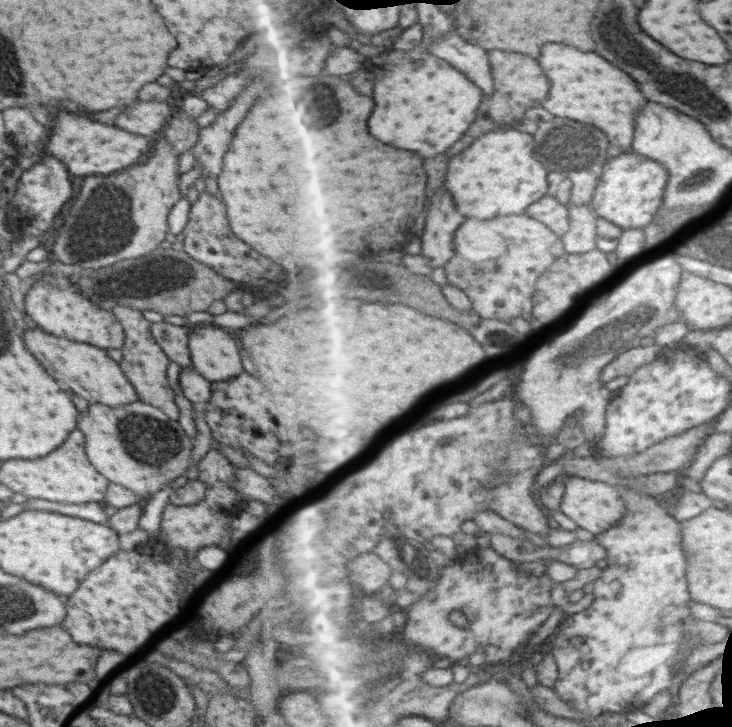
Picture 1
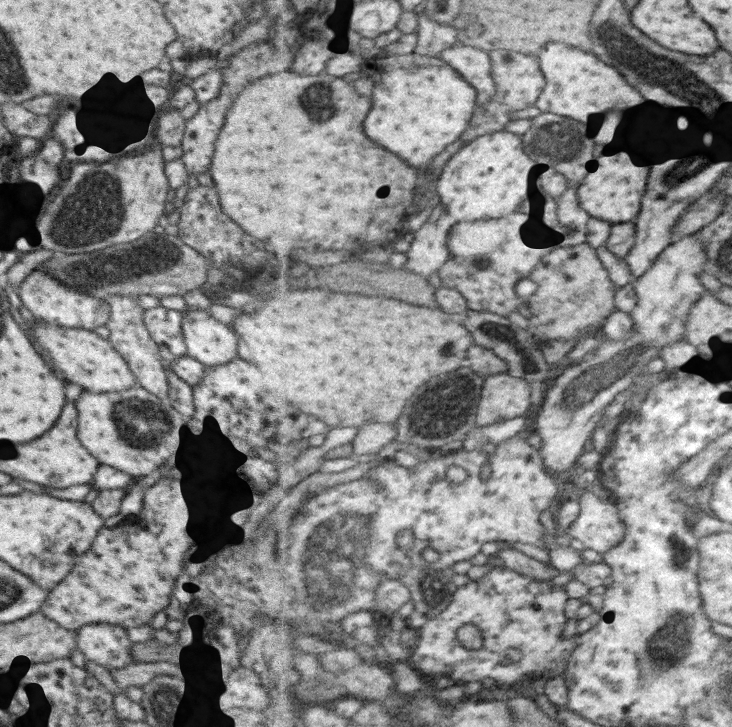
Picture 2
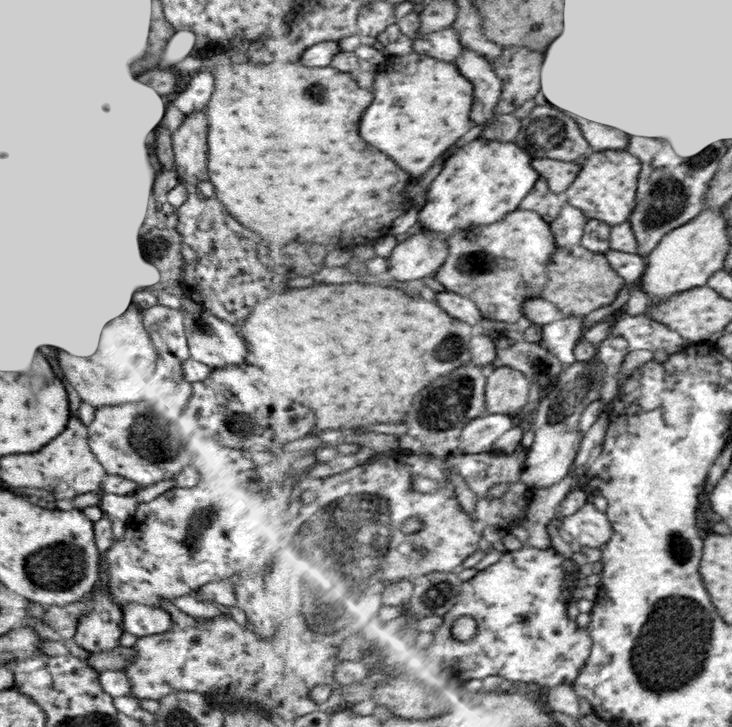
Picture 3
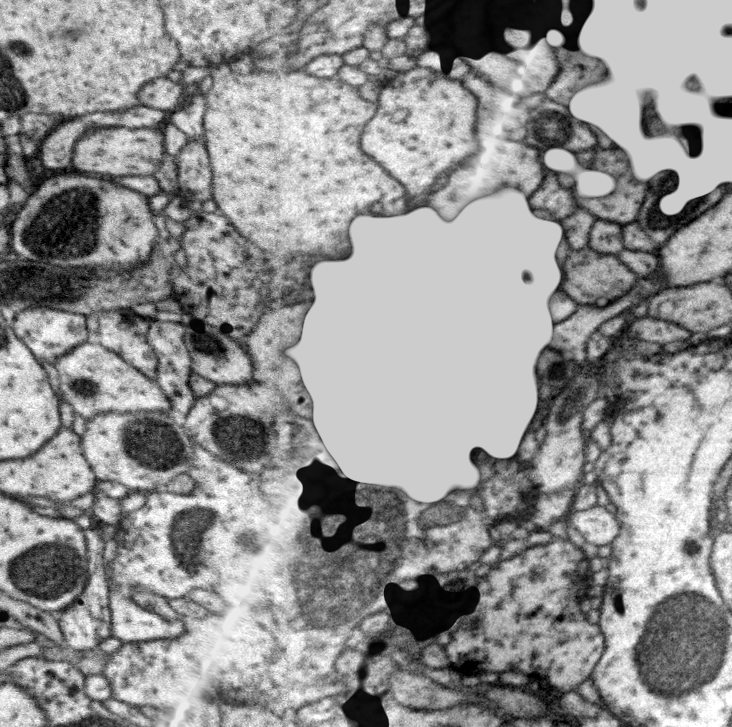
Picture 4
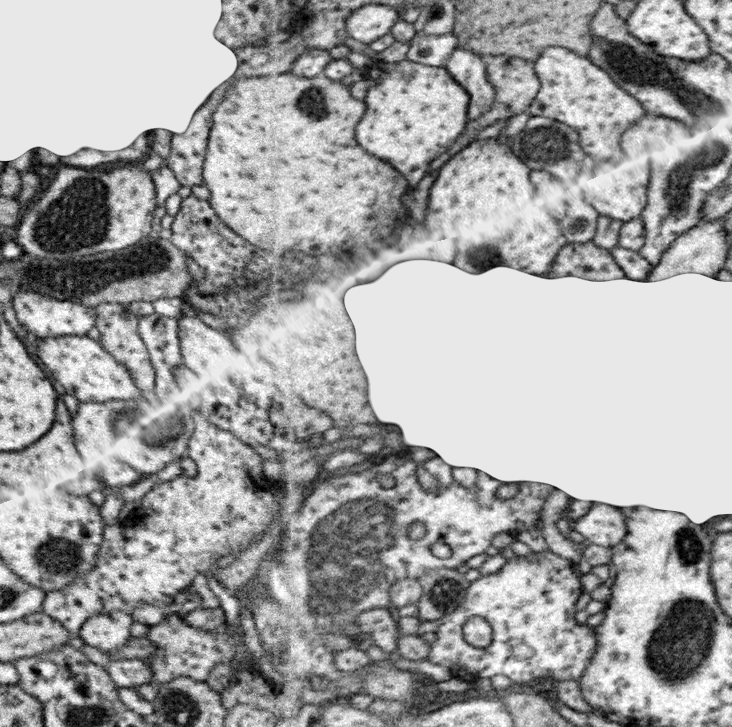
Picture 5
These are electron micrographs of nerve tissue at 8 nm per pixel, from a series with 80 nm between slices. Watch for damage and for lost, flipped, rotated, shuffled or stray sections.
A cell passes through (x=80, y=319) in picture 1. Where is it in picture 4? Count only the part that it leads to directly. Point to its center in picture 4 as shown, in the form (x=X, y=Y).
(x=49, y=334)

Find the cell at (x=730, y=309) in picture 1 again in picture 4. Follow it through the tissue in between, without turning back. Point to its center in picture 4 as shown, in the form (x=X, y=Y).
(x=704, y=307)

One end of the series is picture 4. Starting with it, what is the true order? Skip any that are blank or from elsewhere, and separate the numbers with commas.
4, 3, 5, 2, 1

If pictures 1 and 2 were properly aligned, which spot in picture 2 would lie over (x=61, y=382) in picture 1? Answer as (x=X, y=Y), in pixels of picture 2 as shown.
(x=51, y=363)

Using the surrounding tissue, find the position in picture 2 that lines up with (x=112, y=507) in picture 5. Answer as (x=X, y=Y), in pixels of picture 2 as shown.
(x=104, y=512)

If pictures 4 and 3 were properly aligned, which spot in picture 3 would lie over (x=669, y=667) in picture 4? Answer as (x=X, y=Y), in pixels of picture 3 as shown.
(x=660, y=670)

